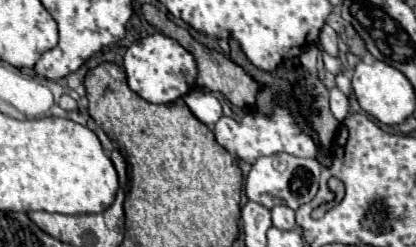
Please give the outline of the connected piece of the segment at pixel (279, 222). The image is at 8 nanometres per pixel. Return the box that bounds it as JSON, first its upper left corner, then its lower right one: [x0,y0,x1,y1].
[272,204,296,230]

